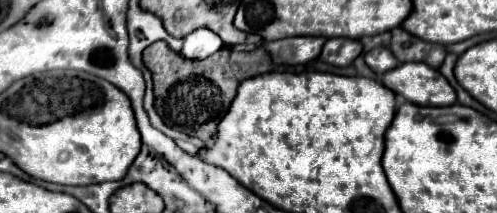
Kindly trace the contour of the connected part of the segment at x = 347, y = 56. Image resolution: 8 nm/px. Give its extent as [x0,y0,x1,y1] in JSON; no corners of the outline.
[319,38,363,66]

